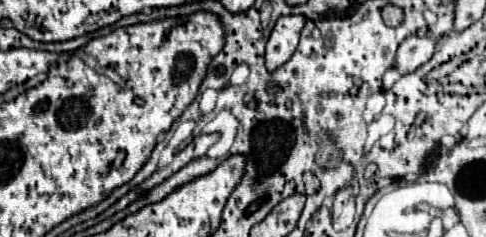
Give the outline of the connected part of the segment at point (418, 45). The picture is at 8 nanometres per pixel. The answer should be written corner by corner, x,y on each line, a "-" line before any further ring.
409,36
399,44
397,56
395,56
395,68
399,74
409,74
417,70
421,64
425,64
435,52
435,42
421,36

